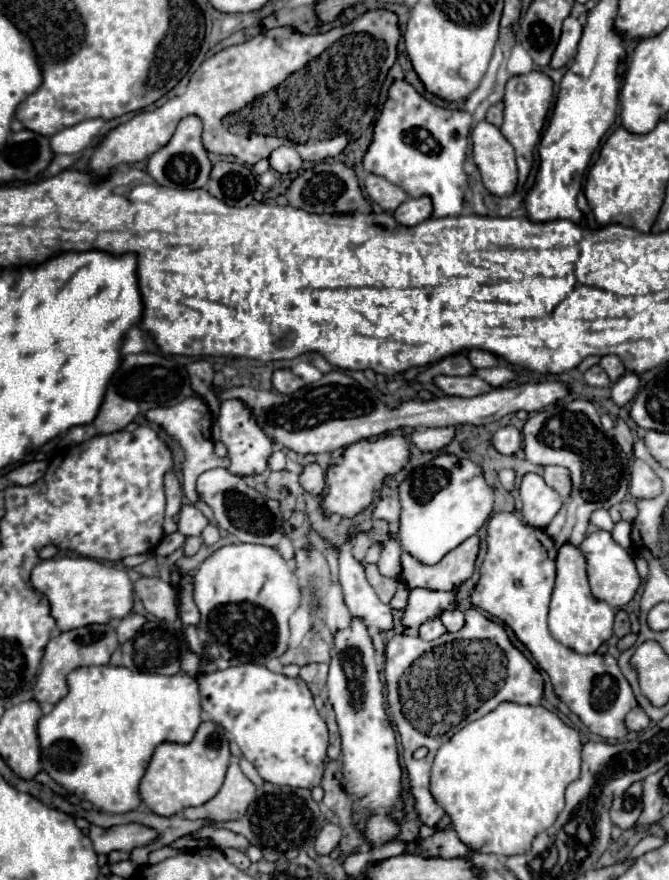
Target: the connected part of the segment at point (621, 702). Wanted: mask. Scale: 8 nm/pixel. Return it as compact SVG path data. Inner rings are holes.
M500 512L488 520L488 538L486 540L488 540L488 554L482 562L484 572L482 572L482 578L476 584L474 592L470 594L470 602L474 606L486 610L488 614L500 618L506 626L510 626L514 630L514 634L520 638L520 642L524 642L524 646L532 652L536 662L542 666L542 670L548 672L556 694L570 706L570 710L582 720L582 724L592 734L598 734L602 738L624 738L628 732L628 728L624 724L624 716L636 706L636 698L632 694L628 680L622 676L618 664L614 664L614 658L600 656L600 654L588 654L588 656L576 654L574 650L556 642L548 630L548 622L546 622L548 620L548 604L550 604L554 576L556 576L554 560L548 556L548 548L556 548L552 544L552 538L546 536L544 530L528 526L526 522L516 518L516 514Z

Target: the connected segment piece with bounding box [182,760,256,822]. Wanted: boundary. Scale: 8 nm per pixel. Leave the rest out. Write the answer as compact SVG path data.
M232 760L220 792L202 806L186 808L182 812L182 816L190 818L190 820L210 818L210 820L216 820L216 822L238 820L240 816L244 816L254 794L256 794L256 786L242 774L238 762Z

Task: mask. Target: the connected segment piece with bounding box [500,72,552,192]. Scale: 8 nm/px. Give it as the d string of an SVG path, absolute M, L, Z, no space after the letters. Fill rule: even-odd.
M530 72L524 76L514 76L506 84L504 94L504 124L500 126L500 132L504 132L504 138L514 146L516 150L516 162L518 162L518 188L522 190L532 164L534 164L534 146L540 140L540 132L546 122L546 114L552 104L552 80L542 72Z

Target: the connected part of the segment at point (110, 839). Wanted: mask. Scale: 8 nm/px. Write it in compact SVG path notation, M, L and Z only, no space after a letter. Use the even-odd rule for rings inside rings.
M130 822L124 826L112 826L112 828L90 828L90 838L94 842L96 854L110 854L114 850L126 850L130 852L136 846L148 846L158 840L158 832L154 828Z

